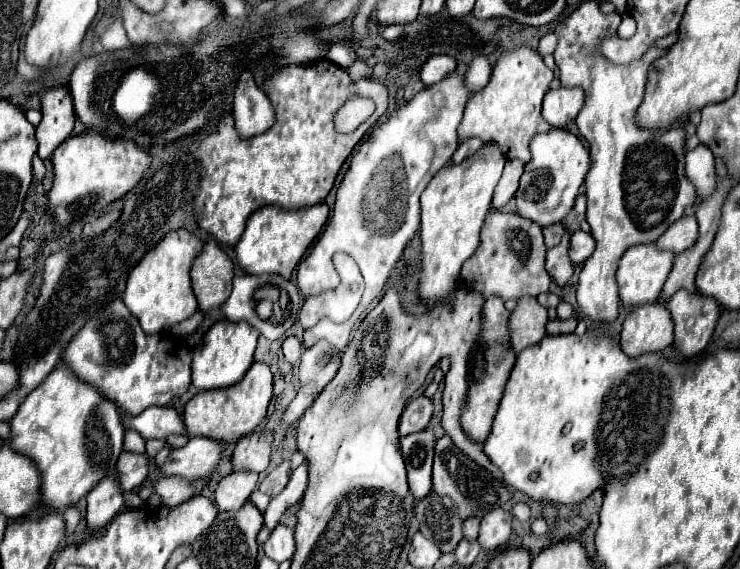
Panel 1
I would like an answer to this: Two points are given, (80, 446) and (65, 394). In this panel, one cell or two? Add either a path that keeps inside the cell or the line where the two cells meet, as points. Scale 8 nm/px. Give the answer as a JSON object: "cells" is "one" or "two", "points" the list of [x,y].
{"cells":"one","points":[[69,420]]}

